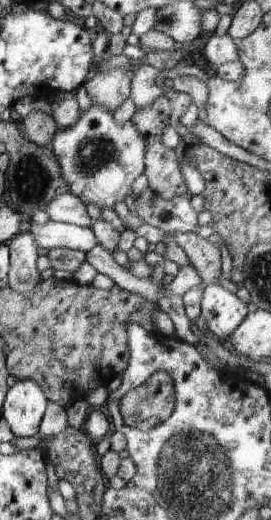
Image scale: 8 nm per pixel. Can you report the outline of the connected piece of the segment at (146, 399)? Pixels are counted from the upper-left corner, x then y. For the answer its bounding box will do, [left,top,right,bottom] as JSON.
[119,371,174,432]

